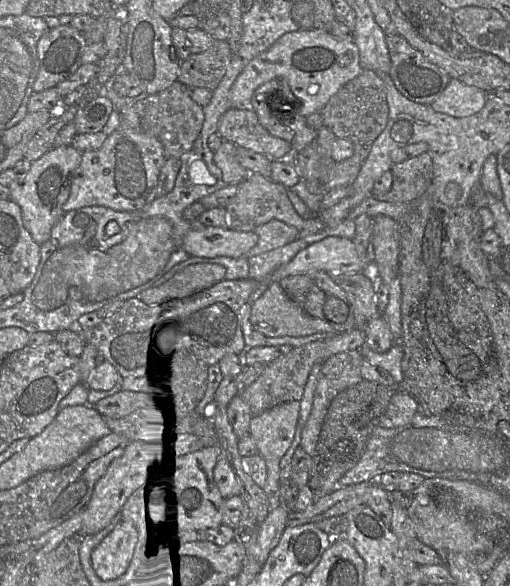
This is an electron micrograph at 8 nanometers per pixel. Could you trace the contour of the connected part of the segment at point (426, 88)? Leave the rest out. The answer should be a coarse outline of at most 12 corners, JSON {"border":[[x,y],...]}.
{"border":[[386,35],[389,76],[431,105],[451,78],[399,35]]}

